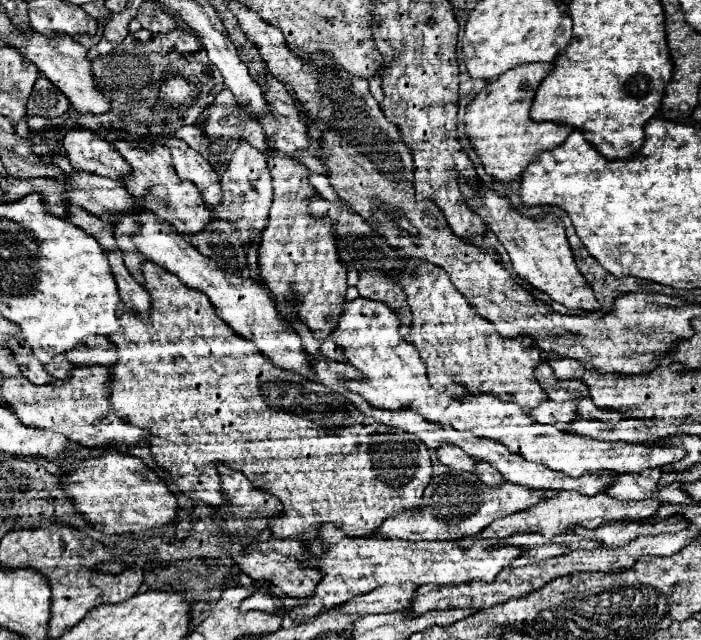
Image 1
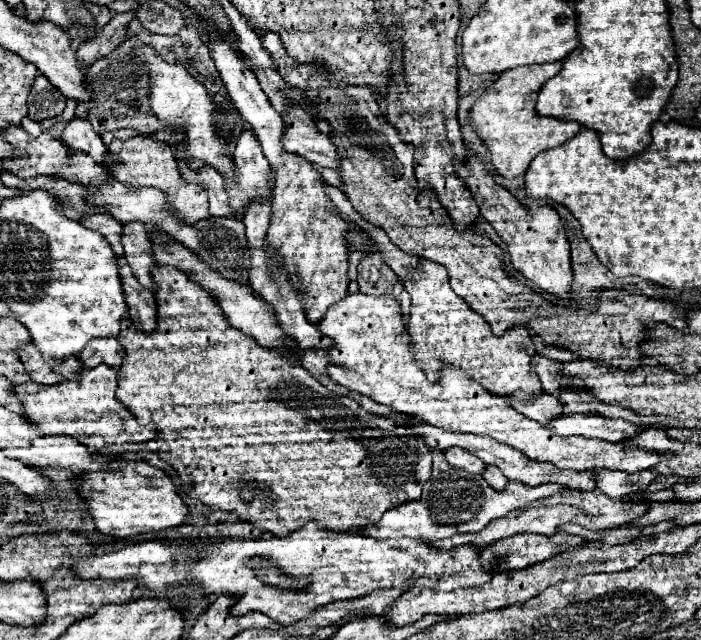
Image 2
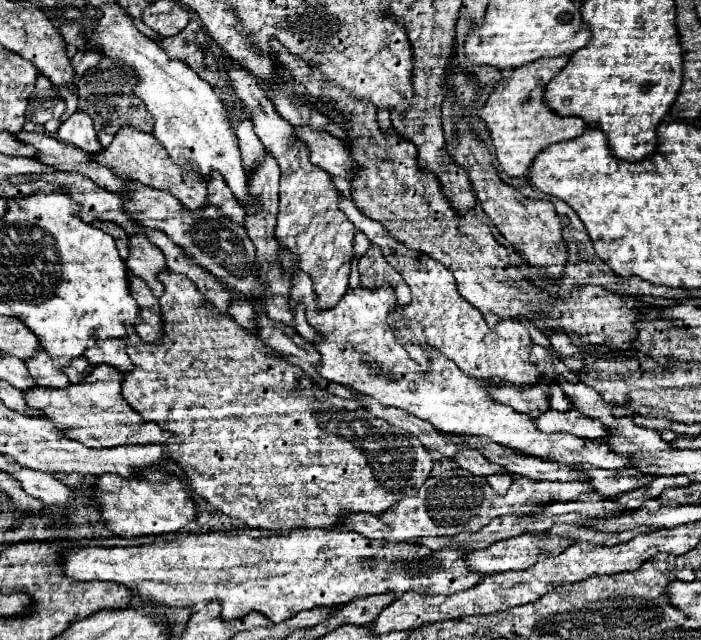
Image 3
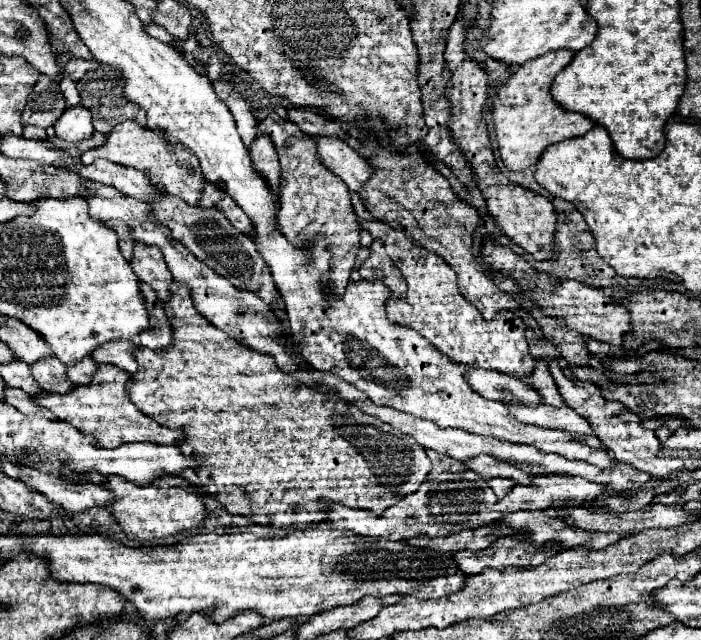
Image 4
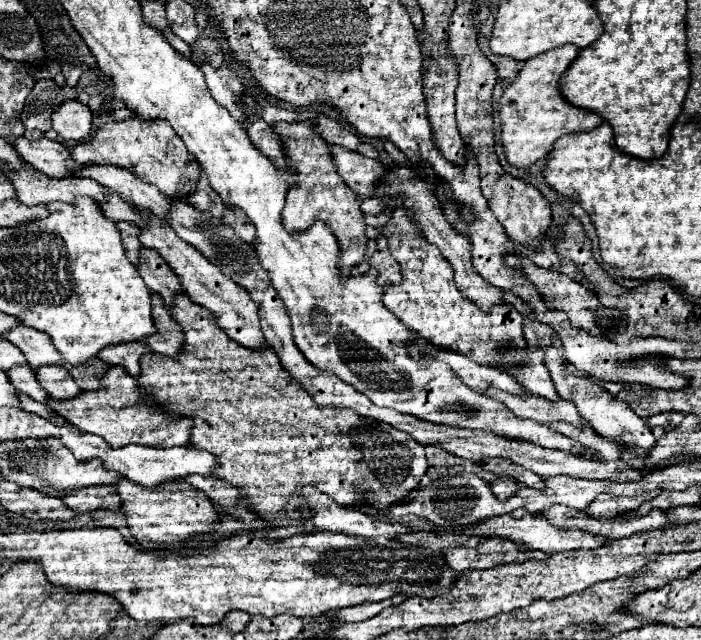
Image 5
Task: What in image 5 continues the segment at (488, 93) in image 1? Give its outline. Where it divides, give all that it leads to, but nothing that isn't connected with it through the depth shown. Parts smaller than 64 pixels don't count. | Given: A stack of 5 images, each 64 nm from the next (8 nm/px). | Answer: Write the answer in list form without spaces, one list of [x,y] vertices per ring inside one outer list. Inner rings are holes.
[[[572,44],[548,50],[532,60],[526,60],[520,66],[516,80],[504,88],[500,98],[500,128],[502,128],[502,148],[506,154],[506,162],[516,168],[528,168],[538,160],[544,160],[552,148],[552,144],[572,132],[588,132],[602,124],[602,118],[594,112],[586,112],[568,104],[558,92],[558,80],[566,72],[566,68],[576,58],[578,48]]]

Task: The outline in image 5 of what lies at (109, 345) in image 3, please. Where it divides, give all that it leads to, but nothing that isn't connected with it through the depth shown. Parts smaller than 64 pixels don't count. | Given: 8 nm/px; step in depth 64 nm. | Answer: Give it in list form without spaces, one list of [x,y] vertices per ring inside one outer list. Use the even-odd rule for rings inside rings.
[[[116,344],[116,348],[104,348],[100,360],[108,366],[122,366],[134,378],[140,374],[140,356],[150,352],[144,344]]]

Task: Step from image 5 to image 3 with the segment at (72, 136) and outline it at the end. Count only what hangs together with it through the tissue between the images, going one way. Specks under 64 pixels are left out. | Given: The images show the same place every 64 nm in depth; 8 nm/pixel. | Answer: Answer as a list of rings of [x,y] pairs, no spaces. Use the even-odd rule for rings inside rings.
[[[74,112],[64,124],[60,124],[60,128],[56,132],[56,138],[60,142],[74,144],[74,146],[82,148],[88,154],[96,154],[96,152],[104,150],[98,142],[96,132],[94,132],[92,118],[86,116],[84,112]]]

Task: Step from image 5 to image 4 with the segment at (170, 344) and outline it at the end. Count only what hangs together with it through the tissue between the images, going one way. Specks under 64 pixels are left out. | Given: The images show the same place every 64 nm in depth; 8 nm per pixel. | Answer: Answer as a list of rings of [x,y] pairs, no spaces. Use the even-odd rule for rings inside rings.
[[[140,282],[140,292],[144,292],[144,300],[148,300],[148,318],[152,324],[152,328],[148,328],[148,332],[140,334],[140,344],[148,346],[152,350],[166,348],[172,338],[172,328],[164,314],[162,302],[156,298],[156,292],[152,292],[152,288],[148,284]]]

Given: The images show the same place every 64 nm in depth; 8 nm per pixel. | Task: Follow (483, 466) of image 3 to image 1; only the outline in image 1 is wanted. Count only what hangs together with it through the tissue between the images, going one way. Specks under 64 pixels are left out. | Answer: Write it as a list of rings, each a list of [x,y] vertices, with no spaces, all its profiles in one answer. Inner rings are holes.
[[[444,444],[444,446],[440,446],[440,448],[436,450],[436,456],[438,456],[438,460],[440,460],[444,466],[448,466],[448,468],[452,468],[452,470],[472,472],[474,466],[476,466],[476,460],[470,458],[462,448],[458,448],[458,446],[454,446],[454,444]]]

